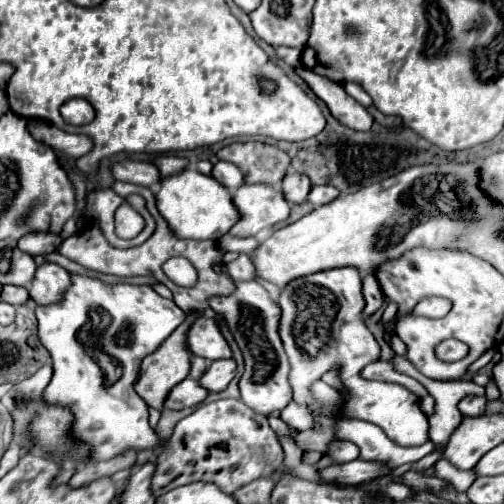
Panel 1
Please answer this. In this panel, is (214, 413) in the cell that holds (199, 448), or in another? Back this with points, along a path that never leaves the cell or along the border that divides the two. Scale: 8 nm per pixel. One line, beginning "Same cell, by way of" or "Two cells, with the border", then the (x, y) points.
Same cell, by way of (205, 431)

